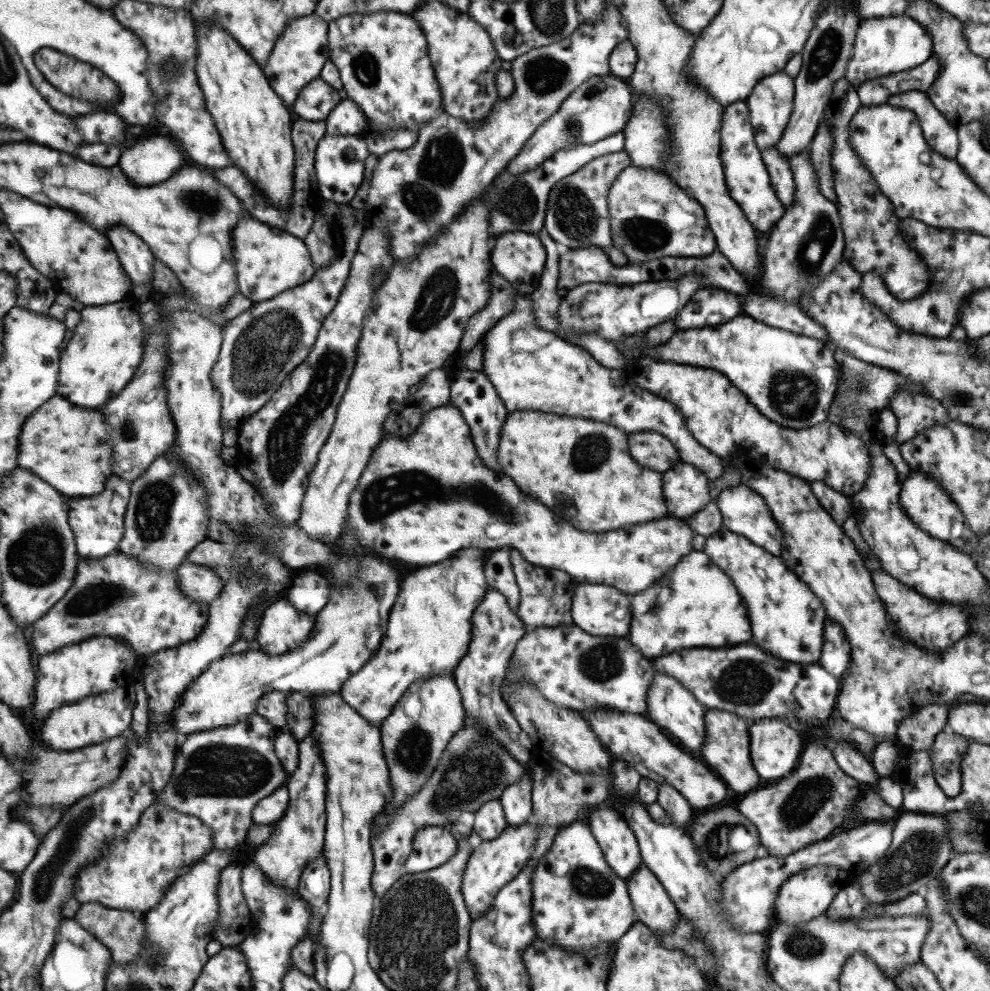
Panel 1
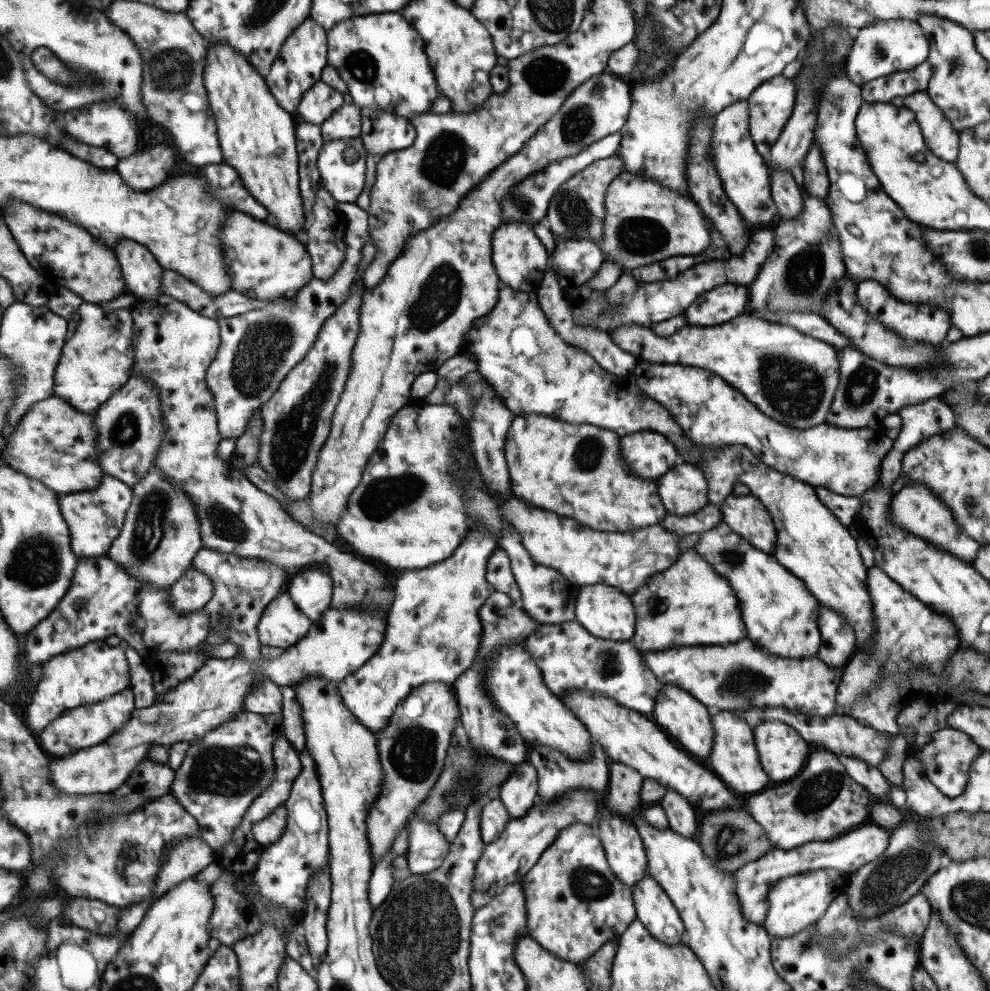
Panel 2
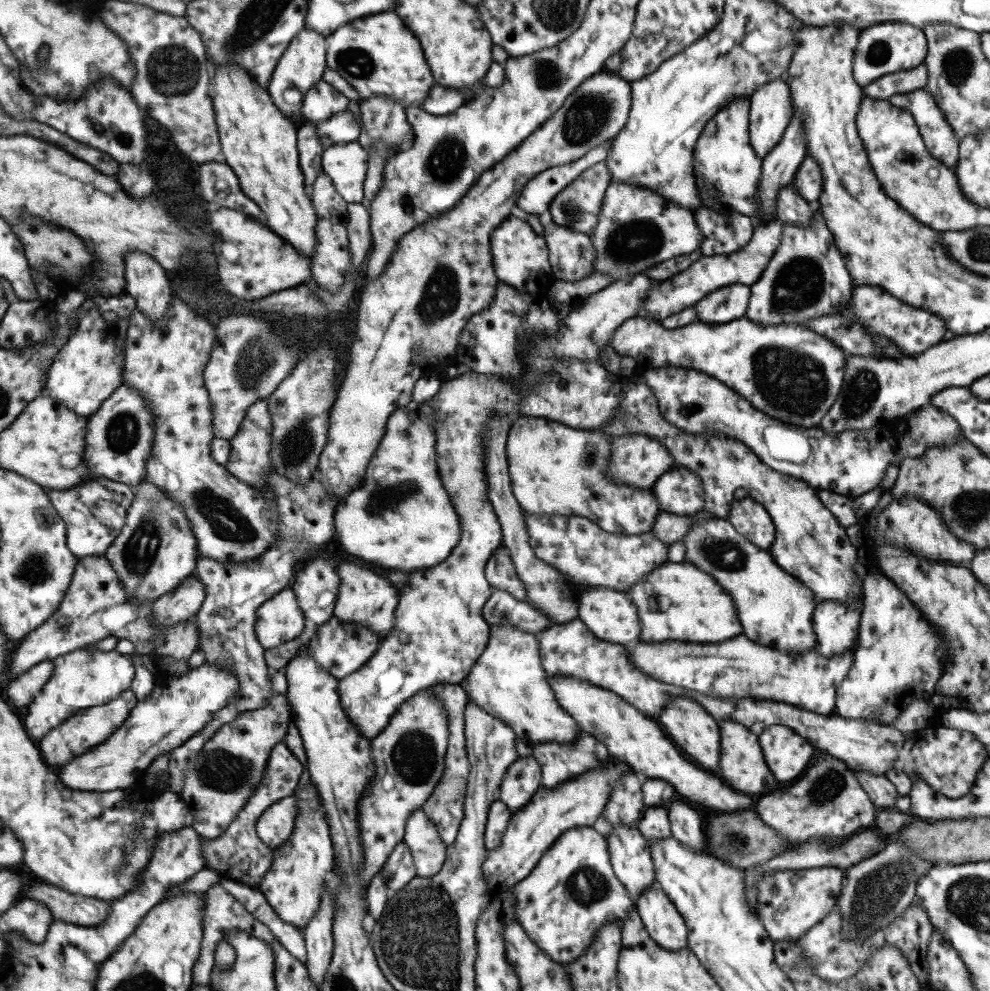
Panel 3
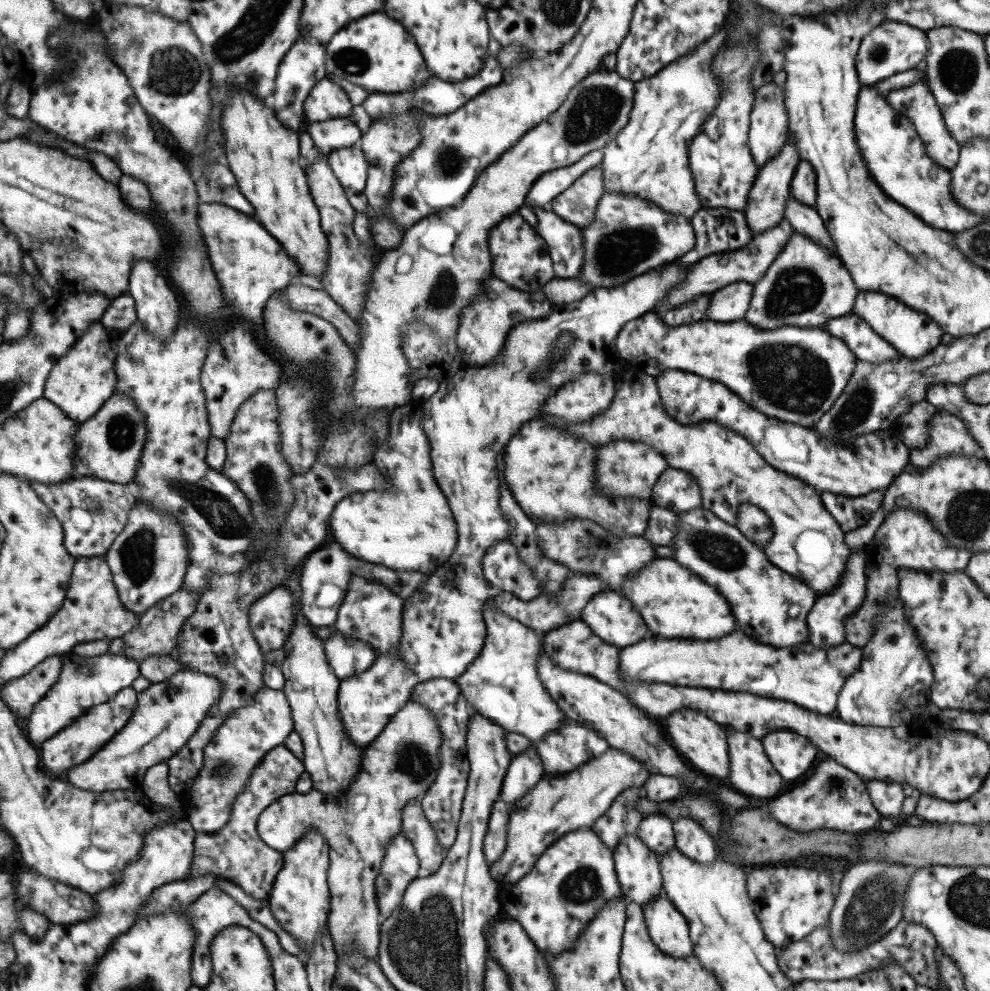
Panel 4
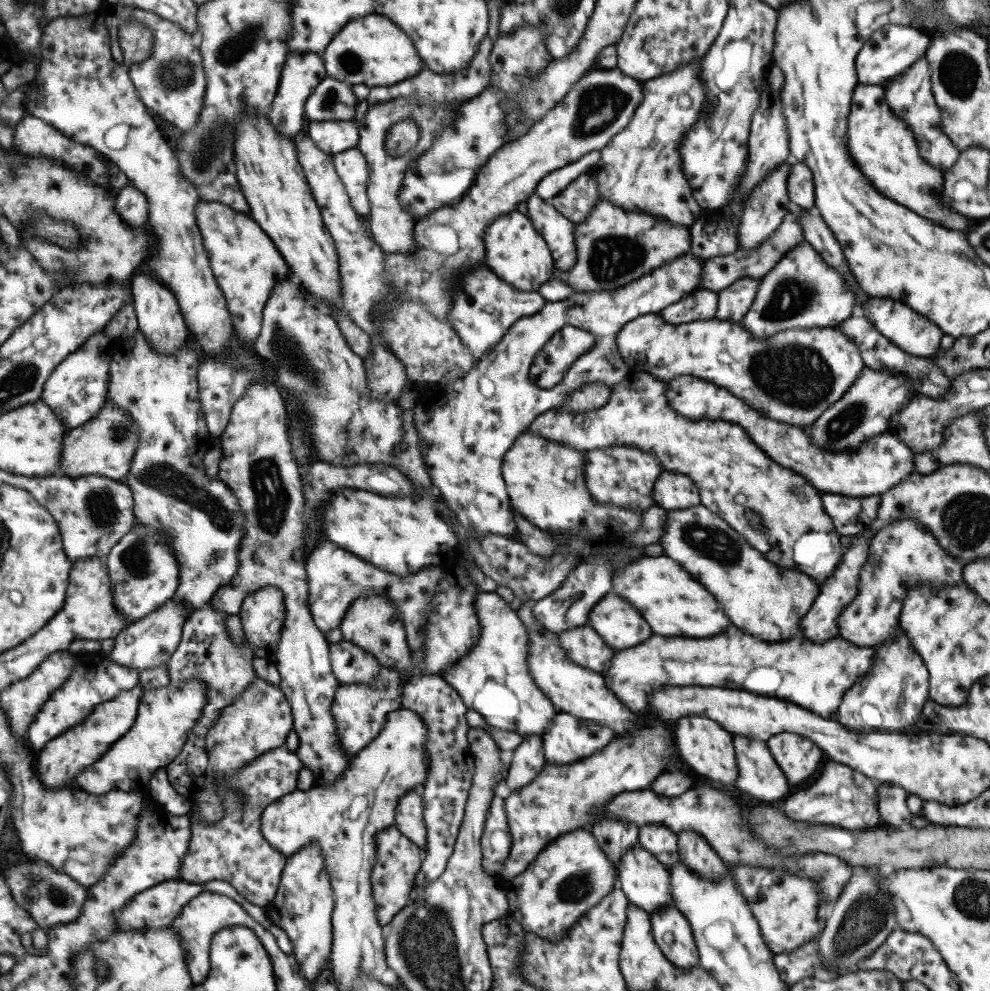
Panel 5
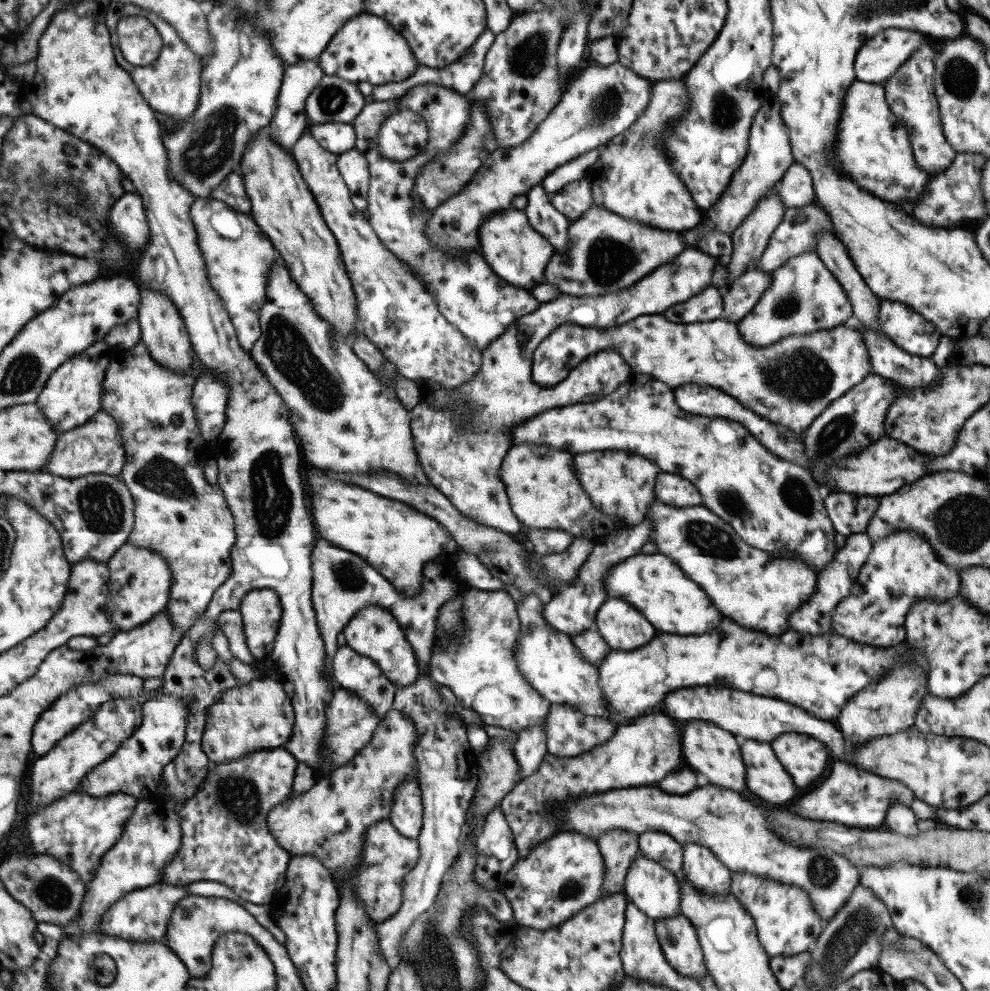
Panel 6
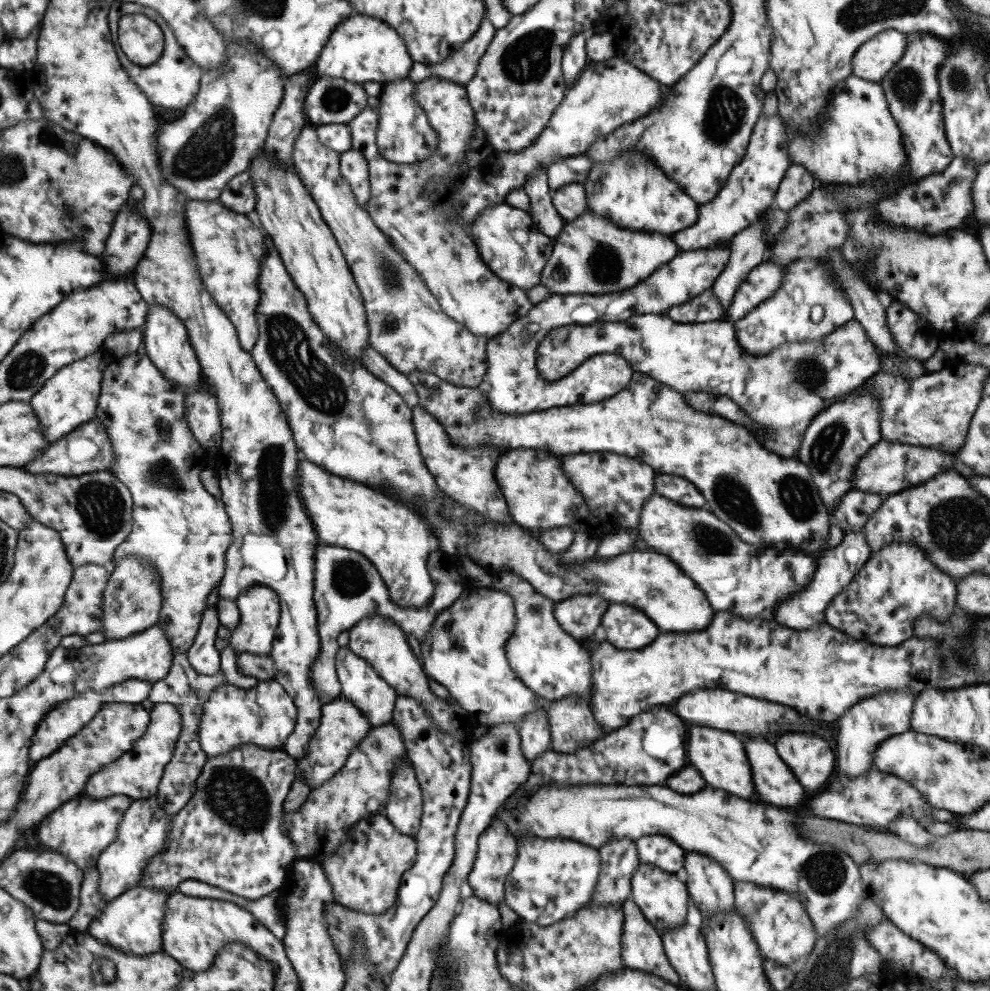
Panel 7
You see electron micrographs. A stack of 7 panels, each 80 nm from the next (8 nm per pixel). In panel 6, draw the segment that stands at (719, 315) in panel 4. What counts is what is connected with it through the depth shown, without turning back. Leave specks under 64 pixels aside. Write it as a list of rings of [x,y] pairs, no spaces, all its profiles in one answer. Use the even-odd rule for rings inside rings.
[[[748,270],[741,277],[737,277],[726,291],[723,291],[723,311],[720,319],[733,323],[740,321],[753,309],[769,285],[771,272]]]

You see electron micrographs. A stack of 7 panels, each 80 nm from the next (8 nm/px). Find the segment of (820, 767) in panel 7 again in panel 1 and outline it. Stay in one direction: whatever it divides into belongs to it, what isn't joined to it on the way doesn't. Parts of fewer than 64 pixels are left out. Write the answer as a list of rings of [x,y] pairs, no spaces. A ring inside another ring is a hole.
[[[763,718],[757,720],[747,728],[749,738],[749,760],[753,764],[759,778],[783,778],[797,765],[799,755],[805,742],[801,742],[800,733],[789,728],[787,723],[777,718]]]

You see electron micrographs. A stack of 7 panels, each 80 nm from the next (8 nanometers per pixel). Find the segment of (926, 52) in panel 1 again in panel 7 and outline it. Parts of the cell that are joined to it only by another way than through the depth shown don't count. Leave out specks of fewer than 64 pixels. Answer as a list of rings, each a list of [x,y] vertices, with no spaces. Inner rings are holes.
[[[882,30],[854,50],[851,75],[878,83],[907,47],[907,35],[898,30]]]

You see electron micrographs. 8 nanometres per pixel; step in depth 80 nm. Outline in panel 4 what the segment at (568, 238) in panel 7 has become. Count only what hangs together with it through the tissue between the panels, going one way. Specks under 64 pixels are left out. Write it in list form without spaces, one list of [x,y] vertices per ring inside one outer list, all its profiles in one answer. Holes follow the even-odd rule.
[[[603,192],[599,197],[594,218],[581,228],[581,237],[583,264],[576,280],[593,289],[613,288],[672,263],[689,252],[695,242],[689,218],[665,212],[644,198],[612,192]]]

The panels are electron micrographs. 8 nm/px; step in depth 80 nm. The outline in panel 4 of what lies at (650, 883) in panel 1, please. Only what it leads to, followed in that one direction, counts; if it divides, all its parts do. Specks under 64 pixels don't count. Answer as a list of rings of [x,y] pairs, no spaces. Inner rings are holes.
[[[660,894],[641,908],[649,938],[661,952],[671,958],[693,955],[687,922],[665,894]]]

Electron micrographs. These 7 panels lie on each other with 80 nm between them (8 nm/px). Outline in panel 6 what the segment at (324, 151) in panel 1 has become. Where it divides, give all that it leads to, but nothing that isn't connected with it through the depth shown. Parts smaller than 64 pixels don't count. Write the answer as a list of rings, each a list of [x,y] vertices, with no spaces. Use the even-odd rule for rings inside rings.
[[[354,148],[338,154],[337,167],[351,194],[353,206],[360,212],[367,209],[370,174],[367,159]]]

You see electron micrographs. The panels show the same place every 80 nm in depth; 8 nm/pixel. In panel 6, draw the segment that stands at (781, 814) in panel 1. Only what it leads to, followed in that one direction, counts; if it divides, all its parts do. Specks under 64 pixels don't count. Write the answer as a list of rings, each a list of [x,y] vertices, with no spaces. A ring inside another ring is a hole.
[[[841,761],[829,764],[827,773],[813,786],[811,792],[799,796],[793,804],[795,814],[814,821],[839,823],[856,829],[871,829],[884,823],[886,810],[890,802],[898,802],[909,807],[913,794],[897,780],[881,778],[866,770],[845,765]]]

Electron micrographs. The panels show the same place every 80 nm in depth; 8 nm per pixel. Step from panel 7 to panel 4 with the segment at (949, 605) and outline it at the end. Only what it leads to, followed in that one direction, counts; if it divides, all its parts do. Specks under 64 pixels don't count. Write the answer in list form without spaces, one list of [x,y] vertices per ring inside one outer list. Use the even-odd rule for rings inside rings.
[[[896,508],[884,516],[883,522],[872,536],[870,546],[866,549],[865,568],[865,594],[861,605],[857,607],[855,614],[852,614],[844,622],[844,640],[852,647],[862,648],[874,634],[876,616],[880,614],[882,606],[877,602],[884,602],[886,598],[892,598],[898,594],[898,570],[900,568],[912,568],[913,570],[924,570],[925,572],[955,572],[963,570],[971,558],[970,552],[949,546],[943,537],[932,527],[931,521],[923,515],[920,510],[912,508]]]

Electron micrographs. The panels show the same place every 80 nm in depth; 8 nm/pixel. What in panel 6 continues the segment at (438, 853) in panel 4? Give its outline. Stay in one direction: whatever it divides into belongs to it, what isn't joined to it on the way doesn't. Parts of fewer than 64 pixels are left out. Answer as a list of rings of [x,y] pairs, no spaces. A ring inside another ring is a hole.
[[[409,777],[397,788],[390,806],[388,821],[405,838],[417,838],[422,823],[422,803],[418,783]]]

